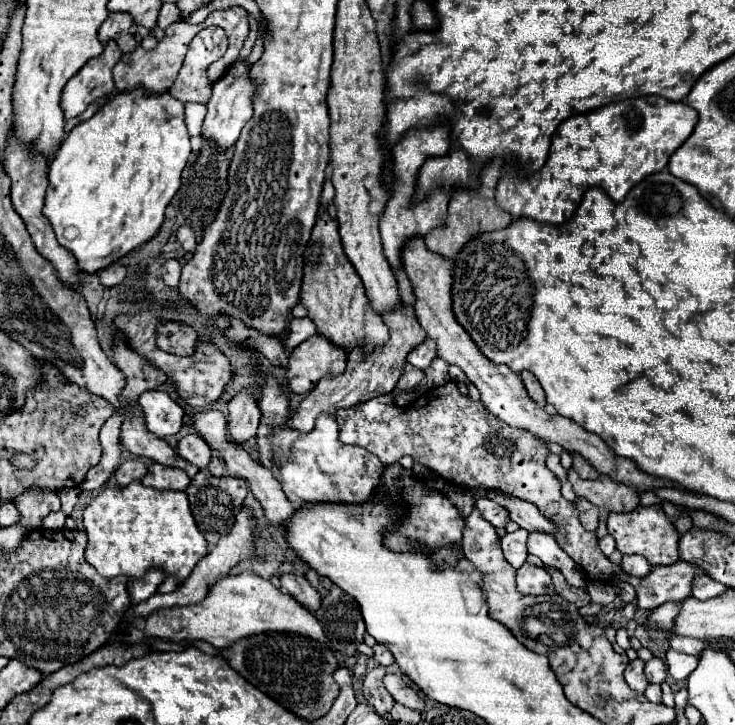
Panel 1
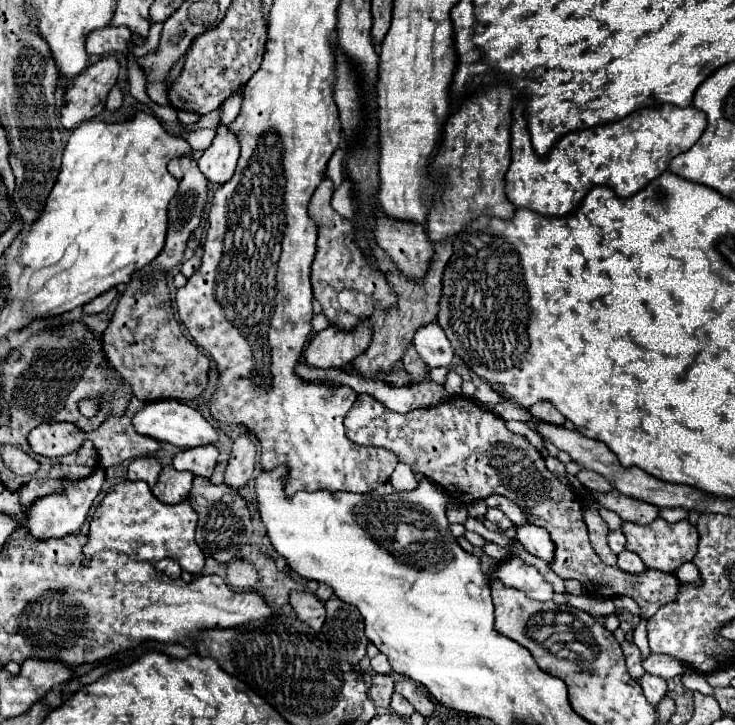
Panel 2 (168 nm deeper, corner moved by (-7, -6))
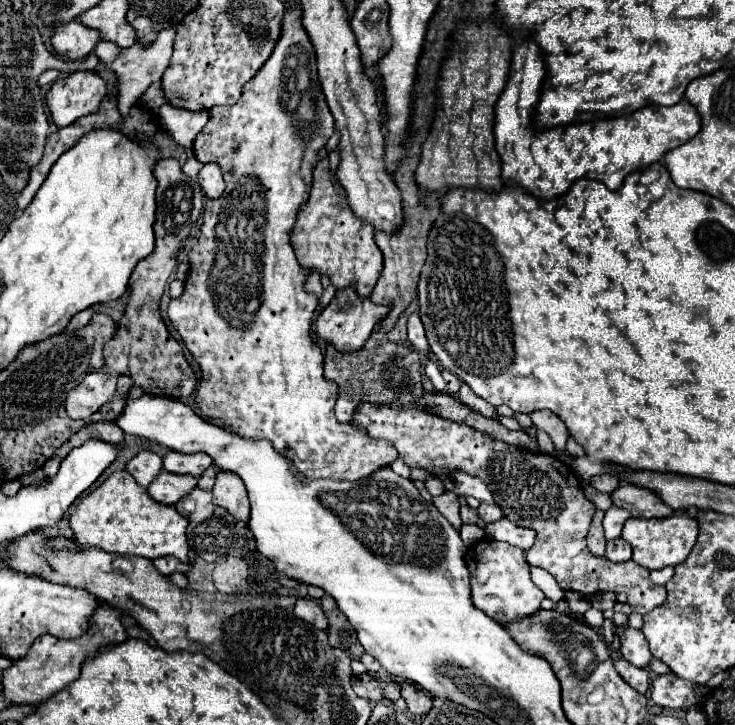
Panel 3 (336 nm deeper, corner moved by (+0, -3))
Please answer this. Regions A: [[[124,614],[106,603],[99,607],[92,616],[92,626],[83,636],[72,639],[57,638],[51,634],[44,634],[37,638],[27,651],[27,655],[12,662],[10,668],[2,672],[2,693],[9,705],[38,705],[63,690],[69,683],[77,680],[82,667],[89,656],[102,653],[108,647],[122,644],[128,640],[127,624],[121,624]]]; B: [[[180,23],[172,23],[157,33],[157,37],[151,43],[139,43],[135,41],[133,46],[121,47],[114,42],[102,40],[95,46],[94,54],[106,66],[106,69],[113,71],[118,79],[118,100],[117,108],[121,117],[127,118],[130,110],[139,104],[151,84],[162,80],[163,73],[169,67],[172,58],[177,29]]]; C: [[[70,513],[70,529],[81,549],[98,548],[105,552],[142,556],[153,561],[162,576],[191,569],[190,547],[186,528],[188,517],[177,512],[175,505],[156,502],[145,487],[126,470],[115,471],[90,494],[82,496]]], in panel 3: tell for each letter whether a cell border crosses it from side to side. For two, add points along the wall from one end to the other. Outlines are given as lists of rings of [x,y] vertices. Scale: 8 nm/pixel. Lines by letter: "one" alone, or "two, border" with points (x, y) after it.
A: one
B: one
C: two, border (152, 560), (155, 557), (173, 555), (178, 560), (187, 563)

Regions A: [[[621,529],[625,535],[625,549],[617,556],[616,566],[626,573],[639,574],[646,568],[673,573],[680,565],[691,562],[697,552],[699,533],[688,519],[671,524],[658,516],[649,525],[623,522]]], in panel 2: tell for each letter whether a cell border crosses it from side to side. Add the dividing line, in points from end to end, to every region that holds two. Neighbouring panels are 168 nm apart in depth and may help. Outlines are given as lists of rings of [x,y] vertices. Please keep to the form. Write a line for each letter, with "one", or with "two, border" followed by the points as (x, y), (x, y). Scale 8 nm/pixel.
A: two, border (625, 549), (631, 550), (640, 559), (645, 568)

